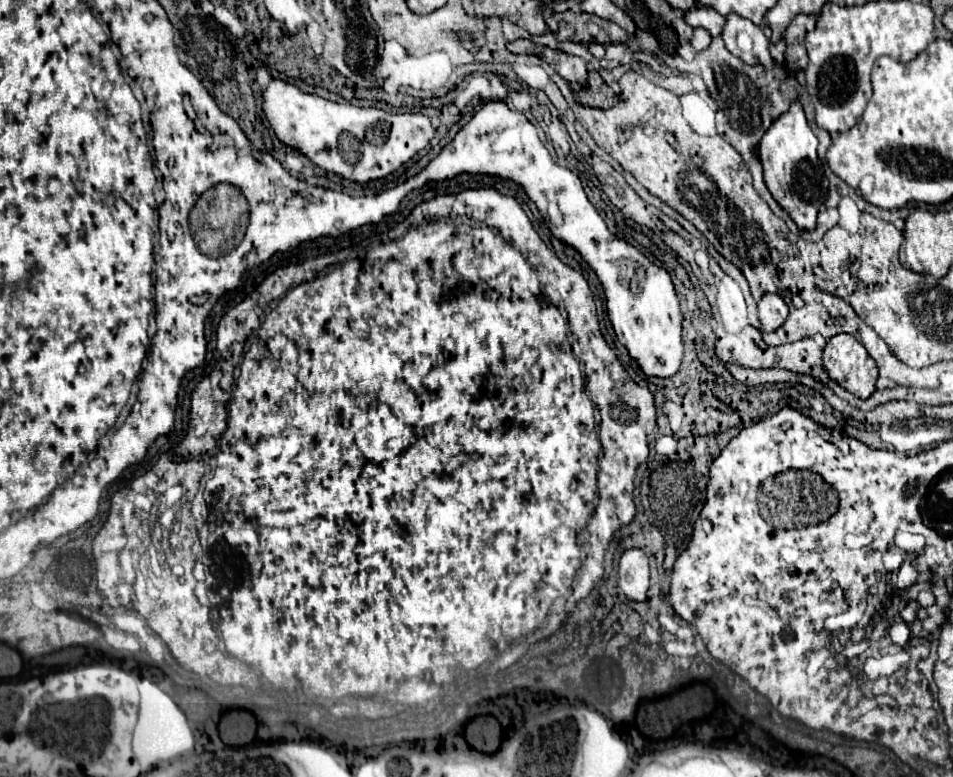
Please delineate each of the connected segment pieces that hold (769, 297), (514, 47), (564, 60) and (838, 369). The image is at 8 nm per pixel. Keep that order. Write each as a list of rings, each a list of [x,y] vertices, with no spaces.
[[[766,293],[758,301],[758,317],[760,317],[764,331],[776,331],[778,327],[784,325],[786,317],[788,317],[788,305],[784,303],[784,299],[780,295]]]
[[[516,39],[516,41],[508,43],[506,47],[508,47],[512,53],[534,53],[534,49],[536,49],[536,45],[534,45],[532,41],[528,41],[528,39]]]
[[[548,47],[544,49],[542,59],[548,61],[548,65],[550,65],[560,77],[564,77],[570,85],[580,85],[580,87],[586,85],[588,69],[586,69],[586,61],[584,61],[584,59],[574,57],[574,55],[568,55],[568,53],[562,53],[562,51],[552,51],[552,49],[548,49]]]
[[[840,333],[828,339],[824,347],[824,369],[832,381],[860,399],[868,399],[876,389],[878,367],[866,347],[852,335]]]

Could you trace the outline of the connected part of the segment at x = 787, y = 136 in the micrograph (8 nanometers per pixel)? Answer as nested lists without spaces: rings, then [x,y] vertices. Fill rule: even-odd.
[[[794,101],[790,109],[772,123],[772,127],[766,131],[758,147],[760,161],[764,167],[764,183],[768,191],[802,231],[812,231],[816,227],[818,209],[826,199],[824,175],[820,169],[816,147],[818,139],[814,137],[812,129],[806,123],[800,101]]]

